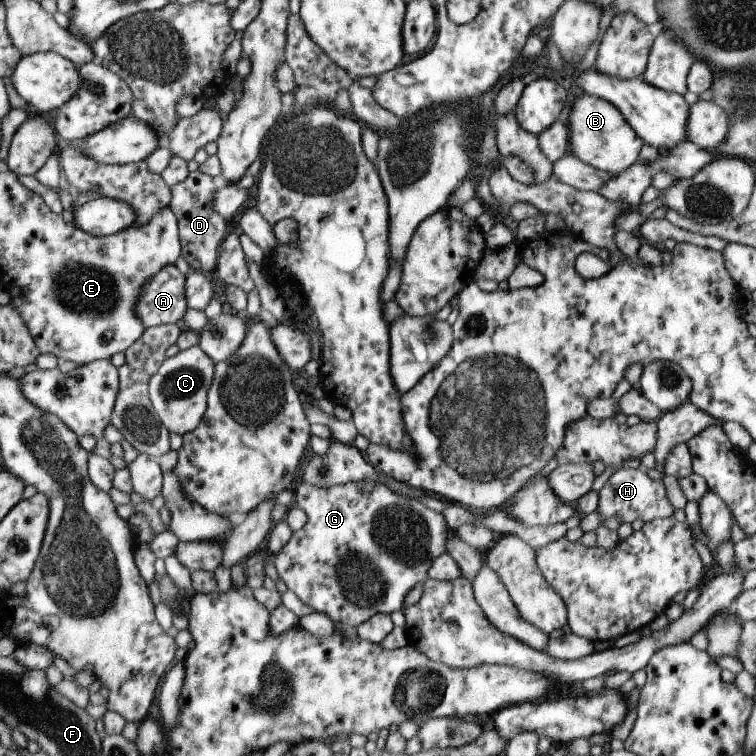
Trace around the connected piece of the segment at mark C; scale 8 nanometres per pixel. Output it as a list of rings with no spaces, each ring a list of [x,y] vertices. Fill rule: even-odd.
[[[198,344],[167,357],[150,378],[148,382],[150,402],[168,432],[184,436],[192,432],[204,418],[204,413],[208,408],[207,394],[214,374],[213,364]]]

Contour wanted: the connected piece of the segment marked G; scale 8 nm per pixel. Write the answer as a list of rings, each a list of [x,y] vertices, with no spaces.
[[[360,480],[358,482],[346,482],[346,484],[336,484],[330,488],[320,488],[314,484],[306,484],[302,482],[297,486],[294,492],[294,504],[298,505],[306,512],[306,524],[300,530],[292,531],[292,536],[288,540],[288,544],[284,544],[280,548],[280,552],[270,552],[269,549],[262,549],[254,552],[243,564],[246,566],[246,582],[244,586],[249,586],[251,589],[257,589],[264,584],[264,568],[266,564],[274,564],[280,578],[285,582],[287,590],[292,590],[296,596],[306,605],[314,608],[318,612],[324,612],[332,618],[333,622],[338,622],[340,625],[348,624],[348,626],[360,626],[375,614],[392,614],[392,612],[402,611],[404,608],[405,595],[418,583],[424,583],[428,578],[428,571],[433,560],[437,556],[442,556],[448,550],[448,532],[450,528],[442,516],[442,512],[424,506],[418,498],[404,496],[403,494],[392,491],[381,482],[374,480]]]

